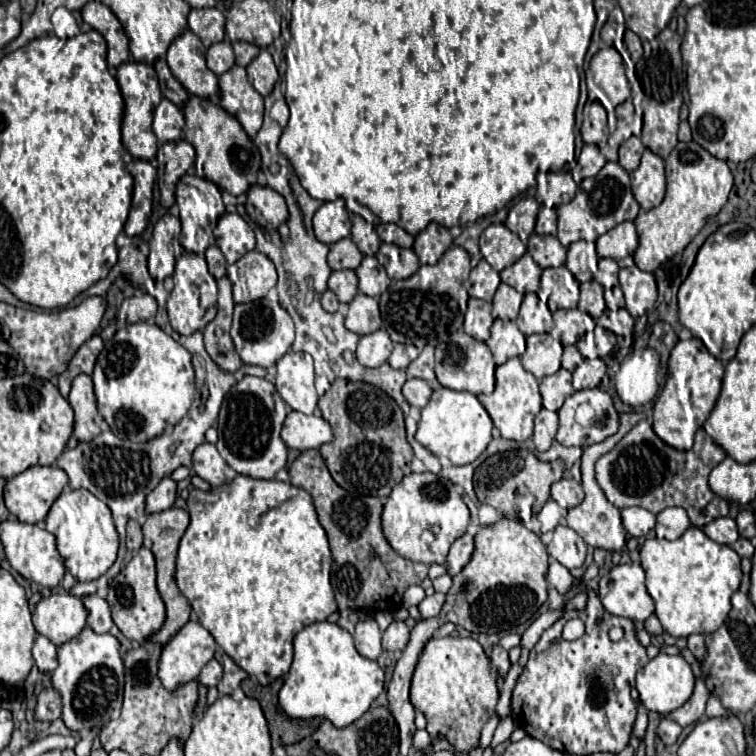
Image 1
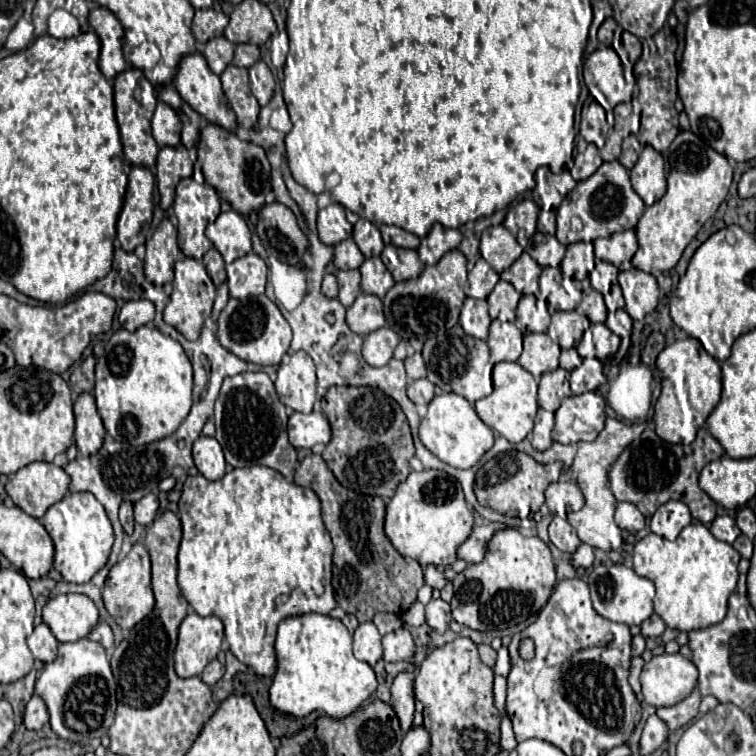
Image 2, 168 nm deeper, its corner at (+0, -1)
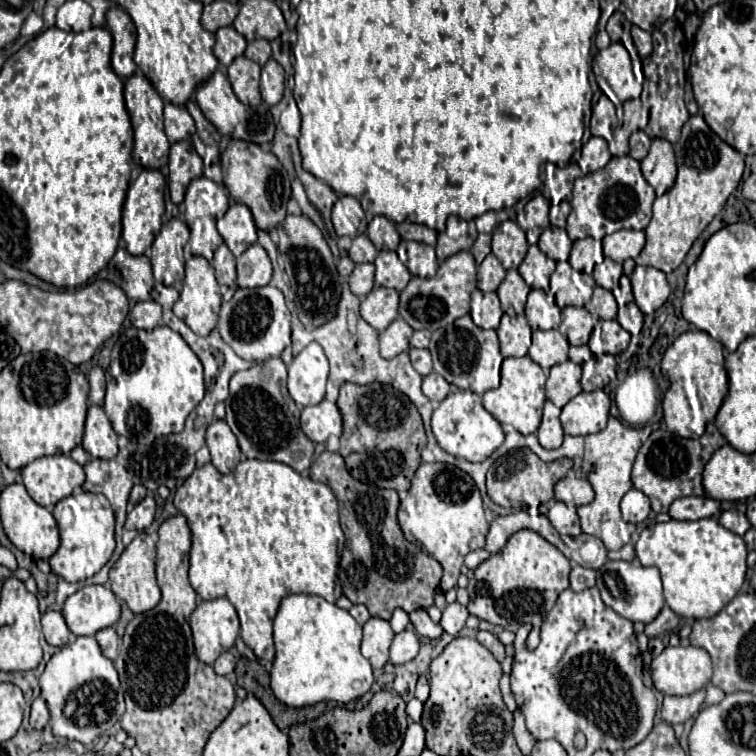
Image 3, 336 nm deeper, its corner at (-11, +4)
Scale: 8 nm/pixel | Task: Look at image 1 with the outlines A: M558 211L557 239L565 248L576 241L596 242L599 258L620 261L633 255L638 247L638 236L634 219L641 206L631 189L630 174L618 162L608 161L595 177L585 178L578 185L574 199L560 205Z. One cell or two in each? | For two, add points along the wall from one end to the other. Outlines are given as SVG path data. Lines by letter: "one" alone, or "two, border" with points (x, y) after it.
A: two, border (633, 221), (624, 220), (619, 222), (609, 228), (596, 241)

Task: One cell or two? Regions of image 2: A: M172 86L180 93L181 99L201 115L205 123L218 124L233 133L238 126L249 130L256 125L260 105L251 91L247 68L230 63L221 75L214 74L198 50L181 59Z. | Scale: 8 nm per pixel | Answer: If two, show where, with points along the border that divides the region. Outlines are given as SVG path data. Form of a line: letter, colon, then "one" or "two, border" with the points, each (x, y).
A: two, border (220, 75), (222, 92), (236, 117), (238, 125)

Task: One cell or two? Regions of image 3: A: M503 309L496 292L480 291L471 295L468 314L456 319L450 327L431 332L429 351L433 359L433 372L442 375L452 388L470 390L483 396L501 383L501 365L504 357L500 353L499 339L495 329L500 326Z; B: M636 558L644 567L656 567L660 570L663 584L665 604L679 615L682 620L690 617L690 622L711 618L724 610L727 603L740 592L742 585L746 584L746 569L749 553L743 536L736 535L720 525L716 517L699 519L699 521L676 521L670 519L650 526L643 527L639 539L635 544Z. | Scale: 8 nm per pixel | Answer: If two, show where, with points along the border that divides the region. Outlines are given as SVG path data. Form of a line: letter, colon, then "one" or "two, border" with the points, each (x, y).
A: two, border (468, 313), (472, 321), (478, 326), (494, 330)
B: one

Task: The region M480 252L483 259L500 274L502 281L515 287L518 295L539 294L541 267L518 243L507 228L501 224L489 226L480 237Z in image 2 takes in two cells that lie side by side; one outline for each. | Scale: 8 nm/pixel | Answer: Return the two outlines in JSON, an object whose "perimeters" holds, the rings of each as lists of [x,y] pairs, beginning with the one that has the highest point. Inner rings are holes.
{"perimeters":[[[[501,224],[489,226],[480,237],[480,252],[483,259],[497,272],[502,274],[524,252],[524,247],[518,243],[507,228]]],[[[524,251],[508,270],[500,274],[500,279],[510,282],[519,296],[534,295],[537,297],[540,292],[539,275],[542,270],[543,267]]]]}

